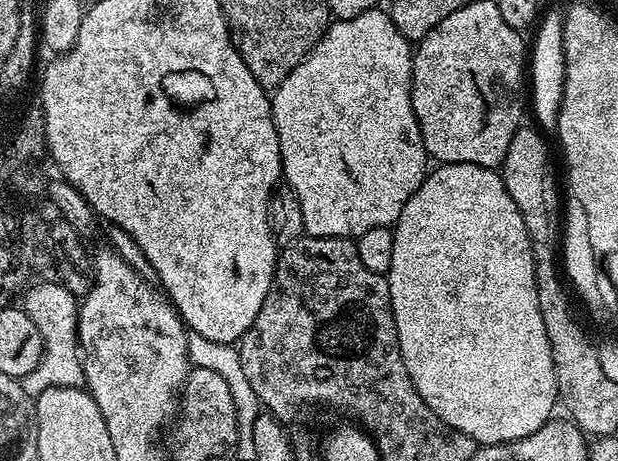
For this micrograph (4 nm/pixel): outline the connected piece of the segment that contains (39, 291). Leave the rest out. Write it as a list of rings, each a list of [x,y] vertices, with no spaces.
[[[59,281],[36,282],[26,288],[22,299],[23,310],[27,312],[33,325],[37,325],[43,338],[43,359],[37,365],[37,369],[33,369],[33,373],[29,373],[21,381],[27,394],[38,397],[42,391],[50,387],[83,387],[85,380],[79,345],[80,300]]]

